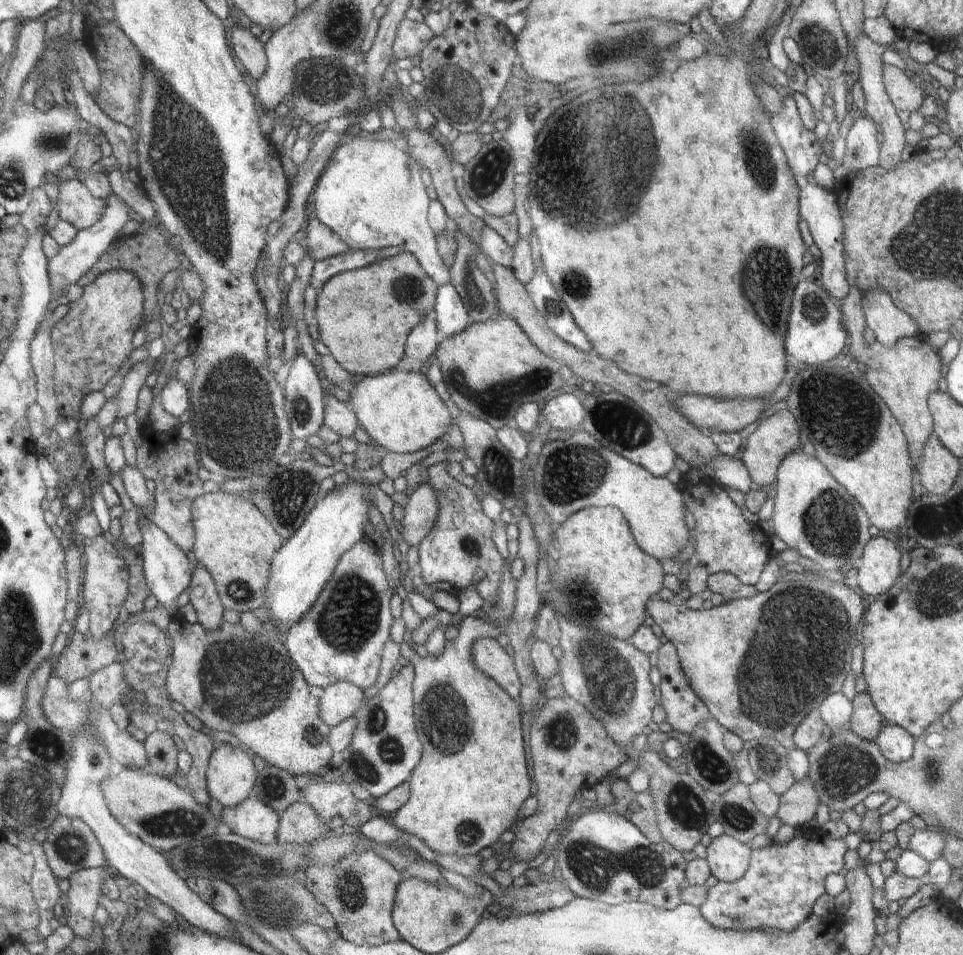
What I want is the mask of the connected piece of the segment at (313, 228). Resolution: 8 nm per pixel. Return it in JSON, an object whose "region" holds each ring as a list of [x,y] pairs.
{"region":[[[308,216],[306,240],[308,240],[308,253],[312,260],[324,260],[335,257],[352,249],[336,234],[330,230],[316,216]]]}

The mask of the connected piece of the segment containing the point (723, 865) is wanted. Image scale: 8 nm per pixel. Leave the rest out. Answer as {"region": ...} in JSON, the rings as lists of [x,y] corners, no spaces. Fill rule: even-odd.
{"region":[[[720,835],[707,846],[708,866],[719,881],[733,883],[743,878],[750,862],[750,848],[733,836]]]}

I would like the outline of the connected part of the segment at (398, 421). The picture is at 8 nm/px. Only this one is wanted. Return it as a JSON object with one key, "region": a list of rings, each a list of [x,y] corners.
{"region":[[[396,369],[394,372],[387,372],[384,373],[382,376],[375,376],[375,377],[364,377],[361,378],[359,383],[352,384],[353,388],[349,389],[351,394],[351,399],[348,401],[348,405],[354,409],[356,413],[358,422],[361,424],[361,428],[366,430],[371,438],[371,441],[374,444],[378,444],[378,446],[384,446],[386,452],[390,453],[398,453],[399,455],[405,455],[408,453],[415,453],[416,451],[420,451],[423,448],[428,448],[431,444],[433,444],[438,438],[445,438],[445,436],[449,432],[449,428],[452,424],[453,420],[453,407],[449,404],[449,402],[444,402],[440,395],[437,393],[437,390],[430,384],[429,380],[427,379],[425,371],[410,371],[404,372],[399,371]]]}

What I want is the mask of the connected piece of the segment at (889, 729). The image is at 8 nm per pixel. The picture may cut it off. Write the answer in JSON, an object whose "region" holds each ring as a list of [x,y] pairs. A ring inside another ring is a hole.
{"region":[[[888,723],[881,728],[875,743],[879,745],[882,753],[888,760],[901,763],[913,755],[915,739],[907,730],[901,726]]]}

